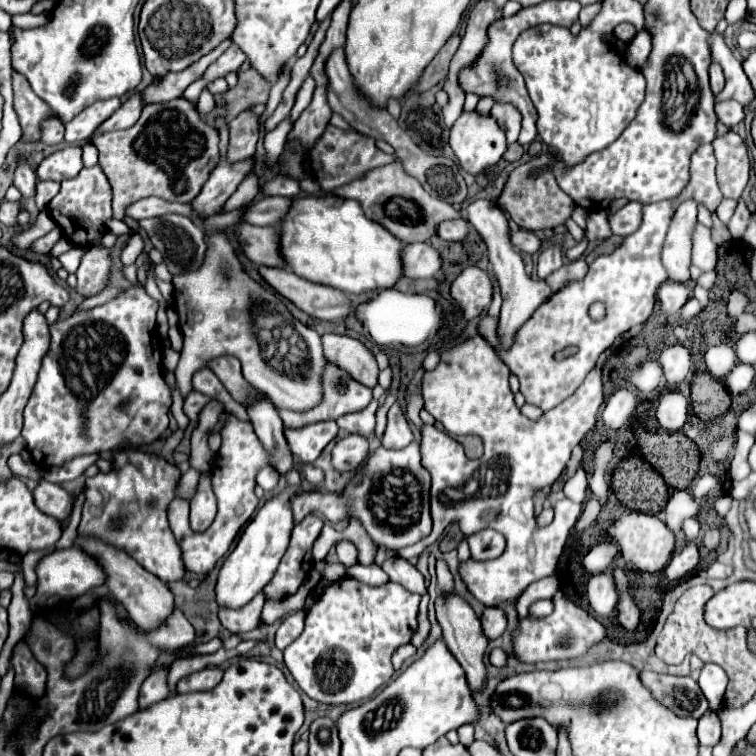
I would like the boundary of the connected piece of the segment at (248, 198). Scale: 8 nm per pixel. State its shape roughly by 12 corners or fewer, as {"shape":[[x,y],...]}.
{"shape":[[250,174],[224,204],[226,210],[250,204],[258,194],[258,176]]}

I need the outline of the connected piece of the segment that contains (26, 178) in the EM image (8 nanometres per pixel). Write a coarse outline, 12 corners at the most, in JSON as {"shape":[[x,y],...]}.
{"shape":[[18,158],[14,184],[24,198],[36,192],[36,174],[24,158]]}

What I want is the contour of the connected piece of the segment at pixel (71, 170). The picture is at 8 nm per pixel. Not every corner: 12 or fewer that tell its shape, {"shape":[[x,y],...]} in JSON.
{"shape":[[66,146],[44,158],[40,180],[62,182],[82,170],[82,148]]}

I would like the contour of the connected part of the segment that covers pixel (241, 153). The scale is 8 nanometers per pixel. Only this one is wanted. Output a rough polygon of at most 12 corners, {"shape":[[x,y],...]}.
{"shape":[[248,106],[230,122],[228,162],[256,152],[258,118]]}

